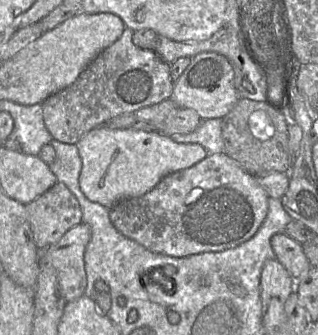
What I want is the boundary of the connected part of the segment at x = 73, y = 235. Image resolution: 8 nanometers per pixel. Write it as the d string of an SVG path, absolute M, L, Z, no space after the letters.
M80 223L67 231L57 243L40 253L41 262L54 268L66 303L84 295L87 285L84 254L90 239L90 227Z

